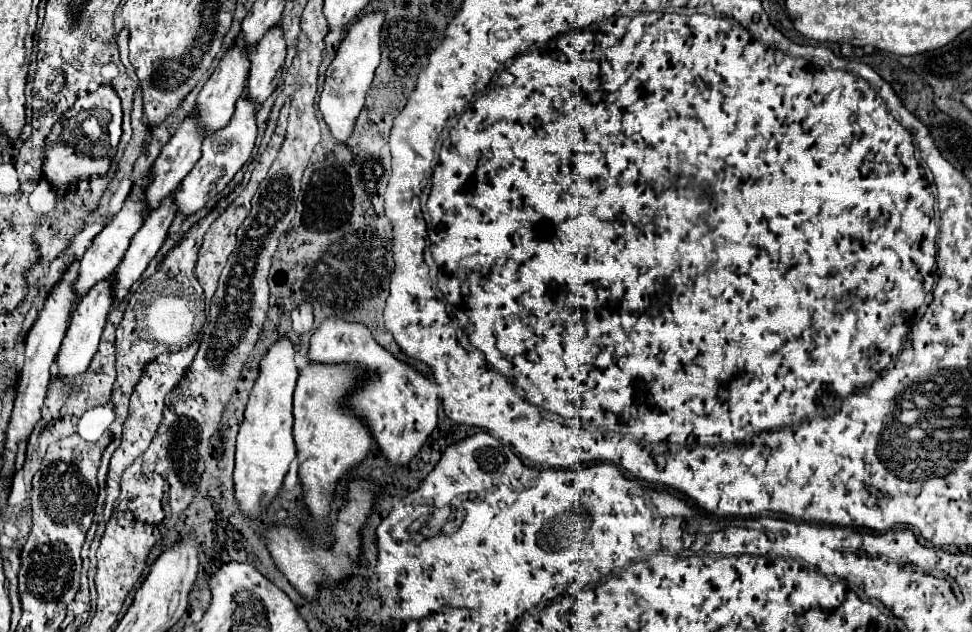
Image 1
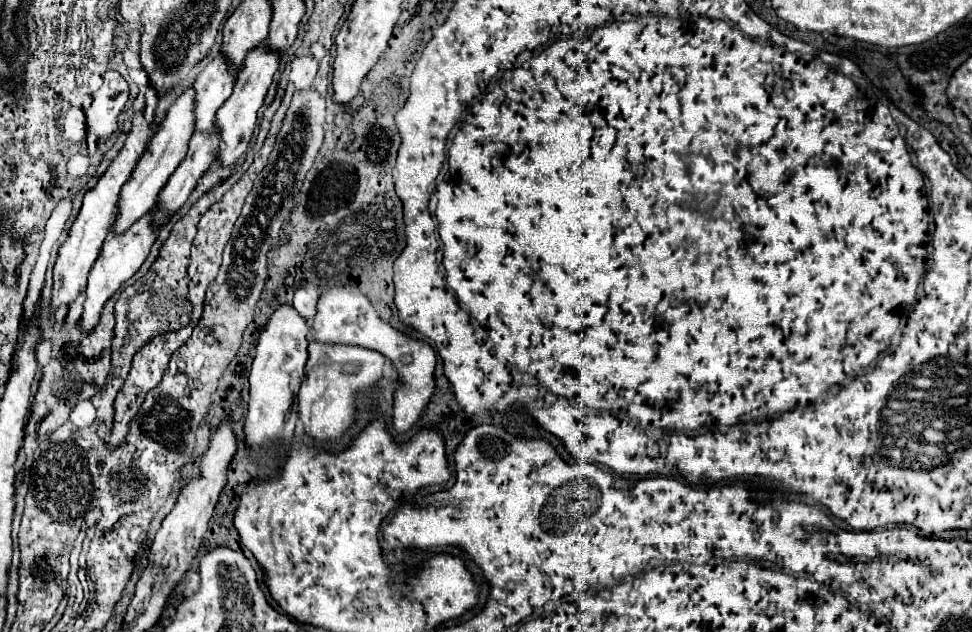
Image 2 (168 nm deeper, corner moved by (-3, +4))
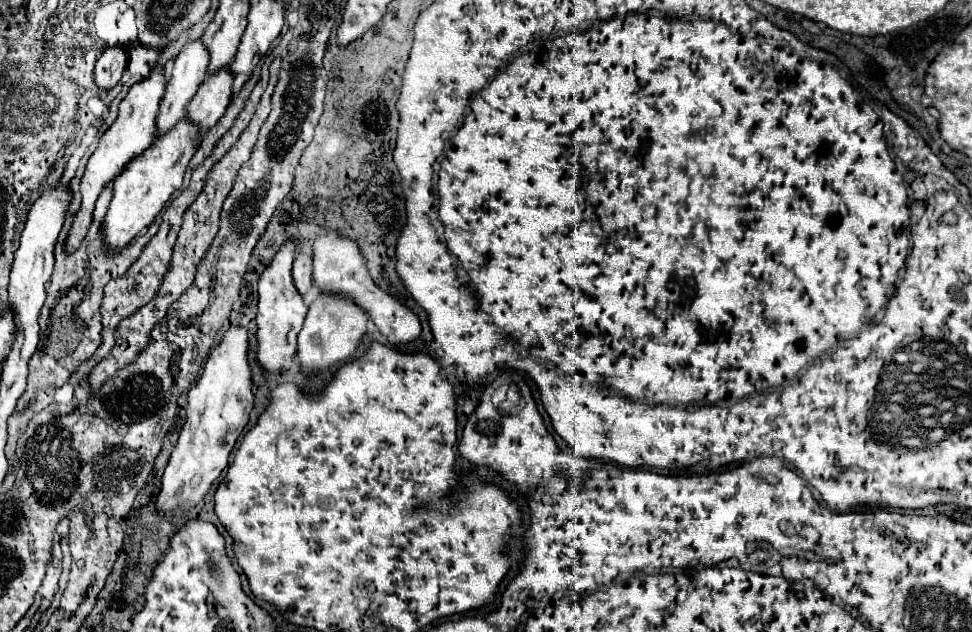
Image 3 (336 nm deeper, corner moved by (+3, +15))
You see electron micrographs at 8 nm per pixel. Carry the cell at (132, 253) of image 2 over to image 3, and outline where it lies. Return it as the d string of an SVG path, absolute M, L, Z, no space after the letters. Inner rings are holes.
M184 116L178 120L178 126L158 136L152 146L146 148L146 152L138 154L130 164L126 164L122 174L116 176L114 198L104 218L104 242L110 252L120 250L130 240L134 240L140 230L150 226L154 216L170 200L172 192L182 186L186 166L194 156L194 136L198 136L198 124L190 124L190 120Z

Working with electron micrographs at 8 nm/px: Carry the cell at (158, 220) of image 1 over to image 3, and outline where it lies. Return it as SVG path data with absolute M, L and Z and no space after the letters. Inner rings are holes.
M230 66L206 76L194 96L190 100L186 114L202 126L202 136L212 128L224 114L230 96L232 96L234 76L230 76Z

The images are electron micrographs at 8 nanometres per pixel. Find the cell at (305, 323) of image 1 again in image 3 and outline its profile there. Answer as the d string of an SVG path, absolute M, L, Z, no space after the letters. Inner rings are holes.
M300 252L294 260L294 268L292 268L292 276L294 276L294 284L298 288L300 294L306 294L312 286L312 256L306 252Z

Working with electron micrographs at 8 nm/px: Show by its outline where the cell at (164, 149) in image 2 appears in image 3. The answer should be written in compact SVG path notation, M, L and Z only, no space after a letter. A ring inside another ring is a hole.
M200 38L190 40L172 64L172 78L166 86L166 94L160 104L158 114L158 134L170 130L186 112L186 104L196 94L200 82L206 76L206 68L210 62L210 52L202 44Z

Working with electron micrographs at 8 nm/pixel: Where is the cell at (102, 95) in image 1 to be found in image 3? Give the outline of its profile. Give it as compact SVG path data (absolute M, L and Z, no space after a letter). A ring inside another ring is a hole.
M112 46L102 52L102 56L98 58L96 68L94 68L94 78L100 88L110 90L120 82L122 72L128 62L128 54L130 54L130 50L122 48L122 46Z

